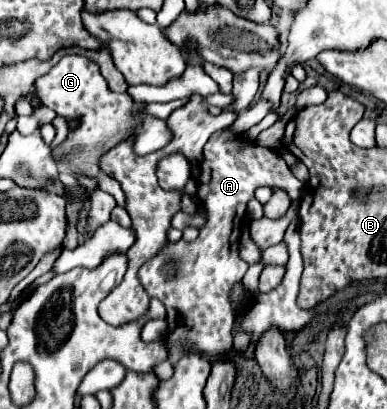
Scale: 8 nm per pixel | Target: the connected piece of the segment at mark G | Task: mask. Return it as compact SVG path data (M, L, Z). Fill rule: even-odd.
M81 55L63 57L45 77L35 81L35 93L41 105L53 109L69 121L77 121L77 129L71 129L67 139L59 147L51 149L55 161L67 165L73 175L91 179L99 177L101 157L121 141L133 139L133 151L137 155L149 155L169 145L173 137L167 123L145 113L143 103L133 101L127 91L113 93L99 73L99 67Z

